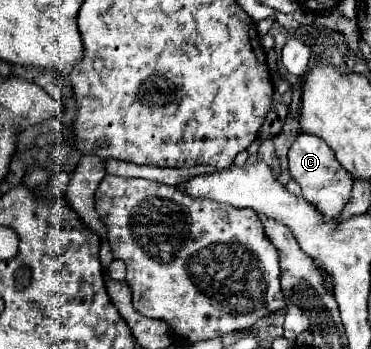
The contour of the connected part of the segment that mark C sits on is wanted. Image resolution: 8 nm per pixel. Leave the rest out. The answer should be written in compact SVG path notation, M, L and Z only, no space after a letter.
M300 133L288 151L288 167L292 179L302 187L304 199L308 203L314 203L314 207L318 207L318 211L322 211L326 219L338 219L344 205L350 199L354 179L346 169L340 167L340 163L334 157L334 151L320 137Z

